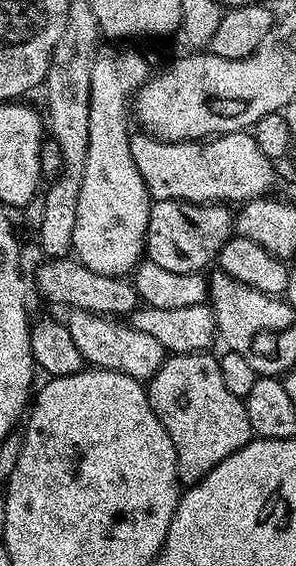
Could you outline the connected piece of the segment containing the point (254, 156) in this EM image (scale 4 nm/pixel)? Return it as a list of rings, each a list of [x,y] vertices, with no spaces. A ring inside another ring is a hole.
[[[250,130],[208,138],[205,146],[211,151],[201,152],[199,159],[193,160],[191,164],[183,159],[166,159],[166,155],[177,151],[176,144],[169,143],[166,139],[157,139],[154,135],[138,134],[131,135],[133,165],[137,165],[137,173],[141,173],[141,181],[145,181],[152,200],[169,199],[174,195],[174,198],[183,199],[187,203],[242,205],[249,199],[270,196],[274,192],[271,190],[279,183],[279,175],[275,172],[276,164],[255,146],[255,136]],[[167,171],[171,171],[175,178],[176,191],[170,191],[159,184],[166,177]]]

